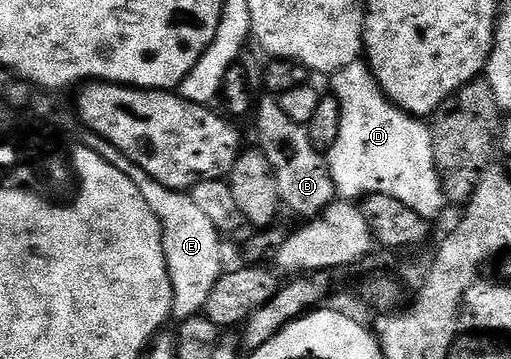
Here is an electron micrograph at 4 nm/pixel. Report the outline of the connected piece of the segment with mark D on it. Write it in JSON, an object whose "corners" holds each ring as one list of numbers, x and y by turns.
{"corners":[[361,58,352,61,352,65,344,65,344,69,333,72,329,79,329,90,340,101,342,110,340,137,336,137,336,145,332,145,328,152,330,172,337,194,346,201,358,201,372,194,387,194,414,209,420,217,434,221,434,218,448,207,448,200,436,169,431,128,427,124,425,127,422,124,425,122,419,116,401,111,384,94,376,77,370,71,370,64]]}

